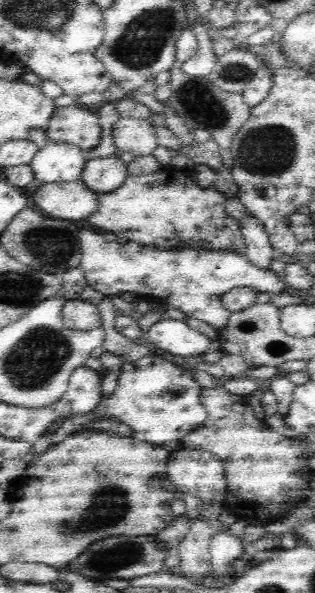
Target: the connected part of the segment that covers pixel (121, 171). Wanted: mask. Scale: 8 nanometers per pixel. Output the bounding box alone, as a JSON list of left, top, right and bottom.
[81,154,129,194]

